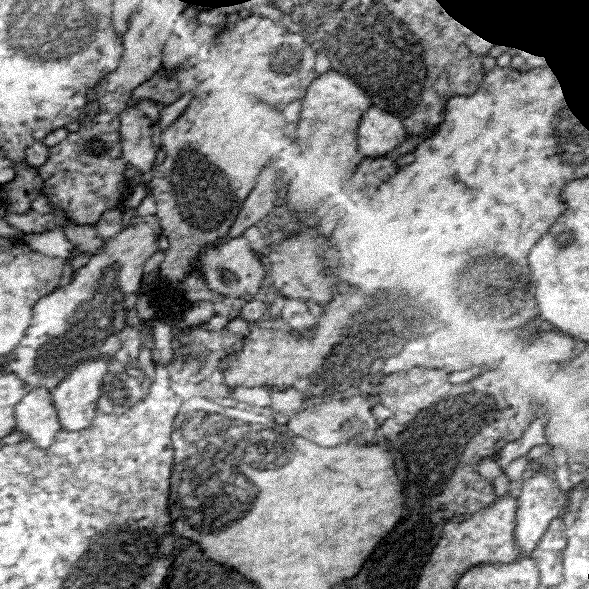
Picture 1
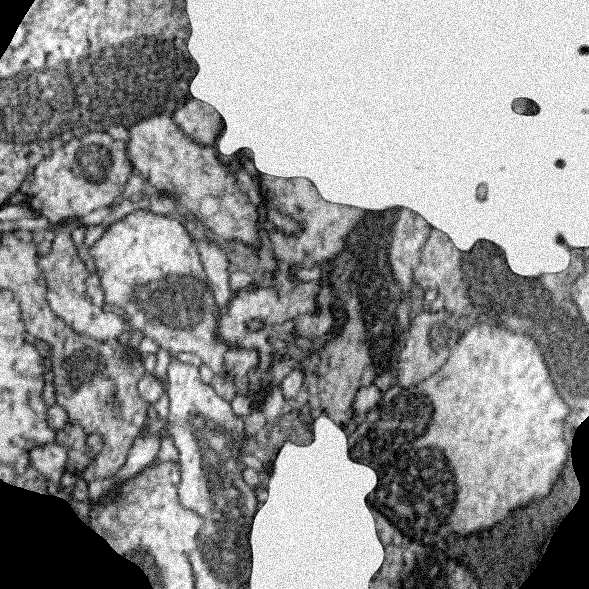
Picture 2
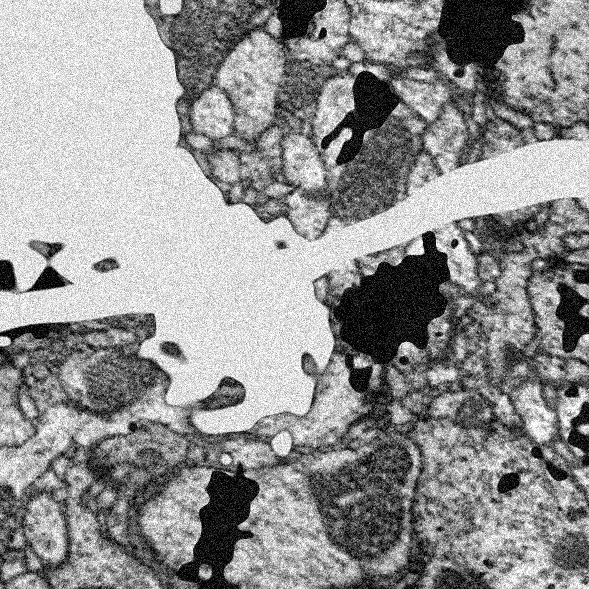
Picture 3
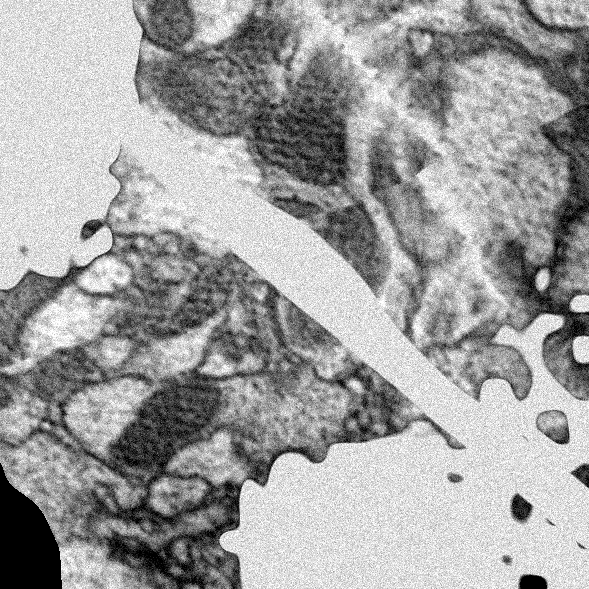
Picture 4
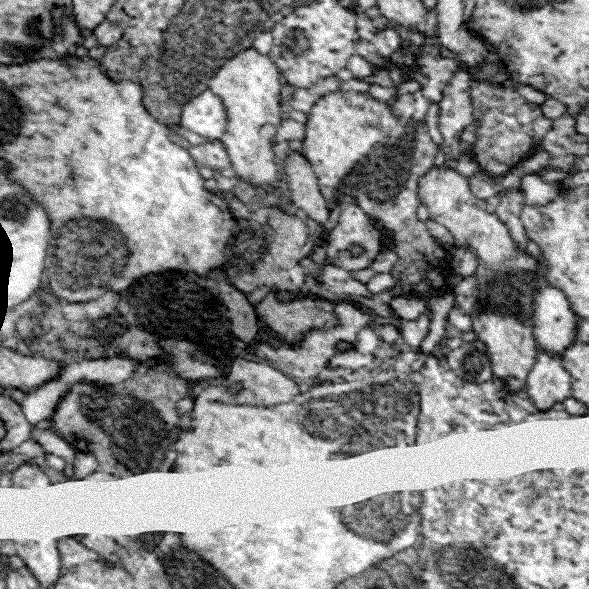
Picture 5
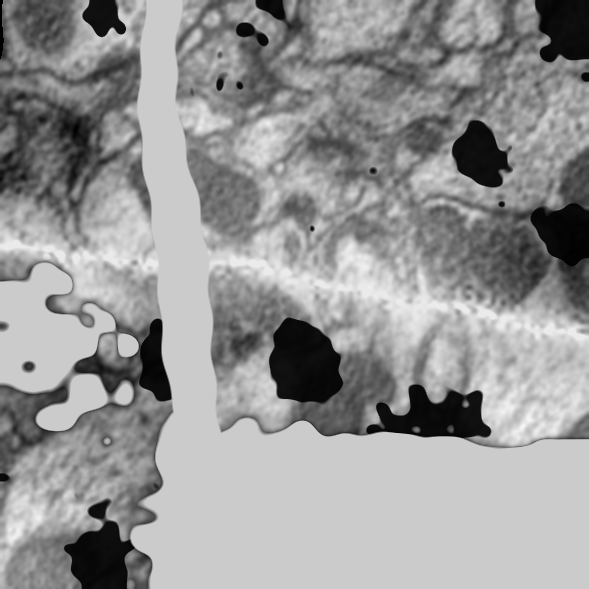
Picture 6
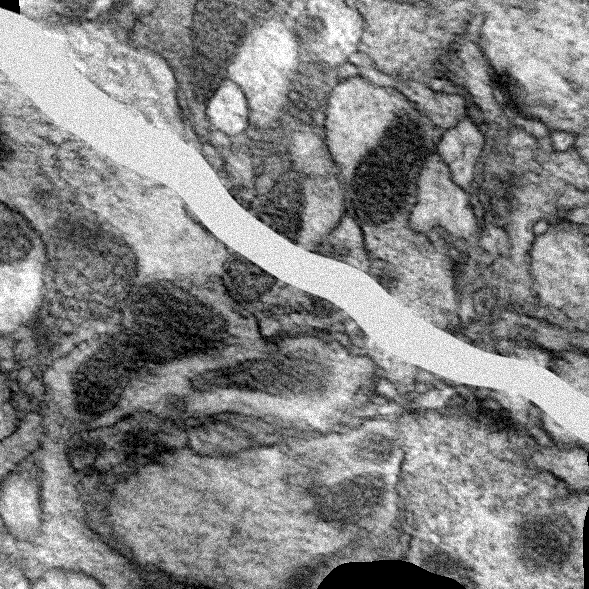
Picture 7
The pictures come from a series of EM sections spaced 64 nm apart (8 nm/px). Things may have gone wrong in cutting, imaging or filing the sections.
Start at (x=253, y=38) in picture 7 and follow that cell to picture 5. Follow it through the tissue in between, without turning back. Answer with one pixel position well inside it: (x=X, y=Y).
(x=248, y=87)

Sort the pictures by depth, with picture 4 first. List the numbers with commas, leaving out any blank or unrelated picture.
4, 7, 3, 6, 5, 1, 2

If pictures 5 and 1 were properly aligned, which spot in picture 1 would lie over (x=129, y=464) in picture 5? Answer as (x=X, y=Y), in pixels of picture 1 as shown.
(x=441, y=470)

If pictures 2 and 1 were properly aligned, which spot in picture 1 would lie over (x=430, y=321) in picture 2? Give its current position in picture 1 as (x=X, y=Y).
(x=357, y=416)

